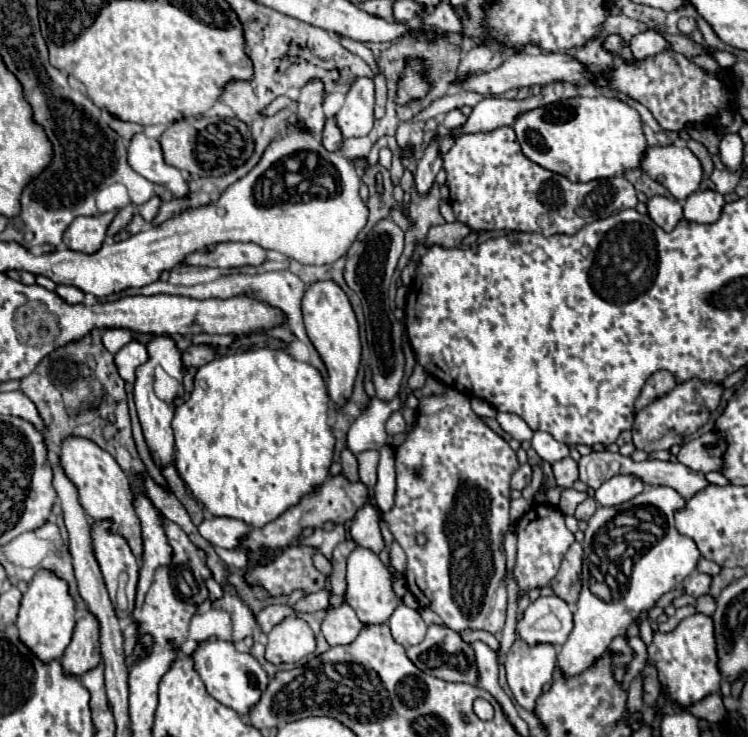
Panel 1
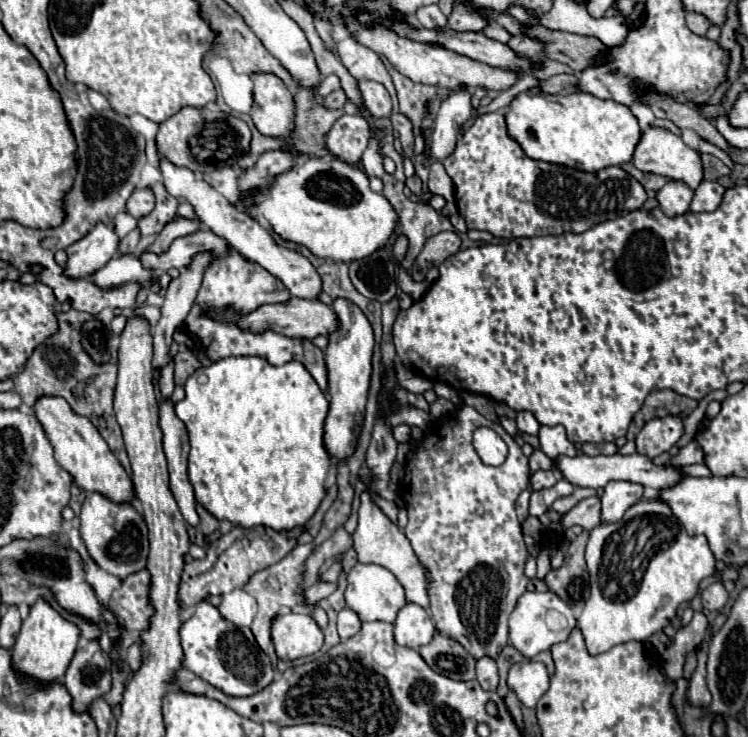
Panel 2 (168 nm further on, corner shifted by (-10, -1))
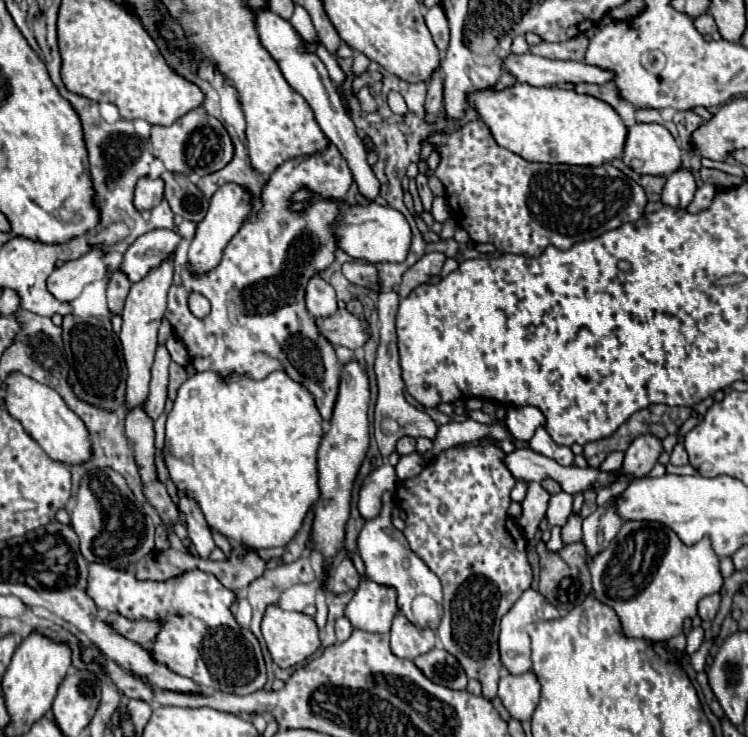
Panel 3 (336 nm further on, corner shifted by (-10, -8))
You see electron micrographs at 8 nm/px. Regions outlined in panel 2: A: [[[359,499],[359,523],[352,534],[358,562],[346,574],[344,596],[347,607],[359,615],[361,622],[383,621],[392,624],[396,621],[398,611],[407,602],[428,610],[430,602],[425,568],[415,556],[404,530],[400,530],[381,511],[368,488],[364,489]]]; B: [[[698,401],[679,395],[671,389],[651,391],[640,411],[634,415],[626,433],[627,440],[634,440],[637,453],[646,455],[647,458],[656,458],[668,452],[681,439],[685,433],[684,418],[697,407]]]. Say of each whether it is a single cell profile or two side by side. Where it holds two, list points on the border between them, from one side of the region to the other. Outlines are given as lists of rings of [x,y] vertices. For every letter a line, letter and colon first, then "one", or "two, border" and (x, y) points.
A: two, border (358, 562), (373, 562), (384, 566), (402, 586), (407, 601)
B: two, border (684, 417), (681, 414), (666, 414), (651, 418), (640, 429), (635, 439)

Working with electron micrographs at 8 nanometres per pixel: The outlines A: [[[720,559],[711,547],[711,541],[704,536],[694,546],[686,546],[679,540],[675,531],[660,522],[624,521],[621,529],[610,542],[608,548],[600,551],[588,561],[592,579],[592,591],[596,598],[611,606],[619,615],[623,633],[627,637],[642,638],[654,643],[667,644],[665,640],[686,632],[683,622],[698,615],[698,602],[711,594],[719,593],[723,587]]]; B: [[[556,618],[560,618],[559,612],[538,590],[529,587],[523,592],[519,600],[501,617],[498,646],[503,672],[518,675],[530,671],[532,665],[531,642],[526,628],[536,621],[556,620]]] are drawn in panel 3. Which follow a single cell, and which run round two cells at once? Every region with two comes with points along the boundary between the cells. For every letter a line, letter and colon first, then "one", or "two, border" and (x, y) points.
A: one
B: one

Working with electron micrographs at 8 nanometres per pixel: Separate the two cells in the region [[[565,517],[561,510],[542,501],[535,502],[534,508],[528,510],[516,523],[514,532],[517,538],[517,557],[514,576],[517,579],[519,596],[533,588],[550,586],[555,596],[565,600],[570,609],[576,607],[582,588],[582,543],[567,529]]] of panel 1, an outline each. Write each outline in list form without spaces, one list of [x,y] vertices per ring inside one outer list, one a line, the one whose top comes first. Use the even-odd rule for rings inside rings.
[[[537,501],[534,508],[528,510],[513,528],[517,538],[514,576],[517,579],[519,596],[533,588],[548,586],[557,574],[567,549],[576,541],[574,534],[565,525],[565,517],[558,508],[545,501],[542,504]]]
[[[573,542],[562,558],[557,574],[548,585],[555,596],[565,600],[572,610],[576,607],[582,588],[583,556],[582,543]]]

